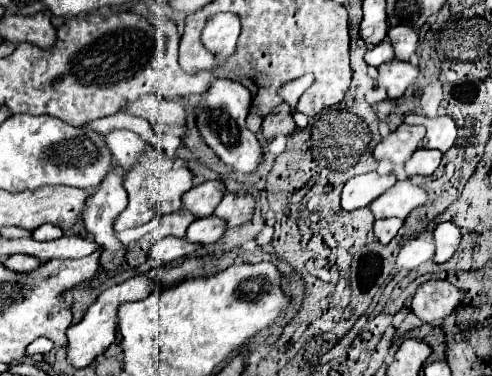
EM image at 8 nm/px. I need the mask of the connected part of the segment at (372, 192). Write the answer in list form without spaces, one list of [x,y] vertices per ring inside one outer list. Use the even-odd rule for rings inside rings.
[[[368,172],[362,176],[350,178],[342,188],[342,210],[356,210],[362,206],[372,204],[376,198],[380,198],[386,190],[390,190],[396,184],[394,174],[378,174]]]

